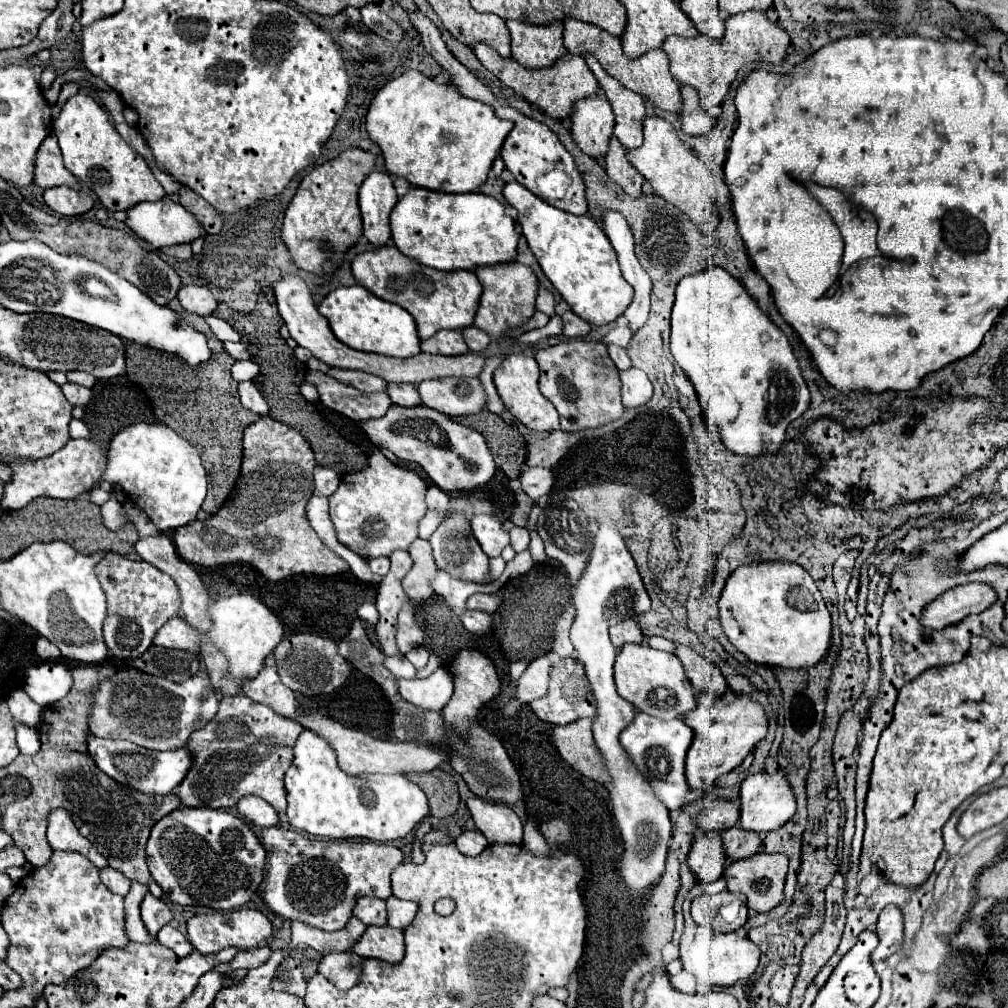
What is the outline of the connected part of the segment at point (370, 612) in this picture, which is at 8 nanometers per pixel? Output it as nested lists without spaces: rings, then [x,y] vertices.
[[[364,602],[360,608],[358,608],[358,618],[360,620],[366,620],[370,624],[378,624],[378,610],[374,606],[374,602]]]

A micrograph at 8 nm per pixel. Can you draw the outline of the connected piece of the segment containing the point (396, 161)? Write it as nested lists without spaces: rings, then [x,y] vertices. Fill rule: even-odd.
[[[406,70],[400,78],[388,82],[370,102],[366,114],[368,136],[380,146],[384,166],[390,174],[406,178],[412,186],[430,188],[438,192],[474,192],[488,178],[494,158],[508,136],[512,122],[500,120],[494,110],[478,100],[462,98],[450,84],[436,84],[432,78],[422,76],[418,70]]]

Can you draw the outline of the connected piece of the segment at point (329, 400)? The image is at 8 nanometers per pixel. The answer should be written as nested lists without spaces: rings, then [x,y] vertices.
[[[308,372],[306,382],[316,386],[324,406],[328,406],[330,410],[336,410],[356,422],[384,416],[392,404],[390,398],[386,396],[386,392],[374,392],[374,394],[358,392],[356,388],[352,388],[348,384],[336,382],[334,378],[330,378],[324,372]]]

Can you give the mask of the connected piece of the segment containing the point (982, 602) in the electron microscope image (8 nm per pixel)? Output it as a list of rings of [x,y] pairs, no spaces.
[[[986,582],[960,584],[924,606],[920,624],[930,630],[944,630],[970,614],[980,614],[998,600],[996,590]]]

